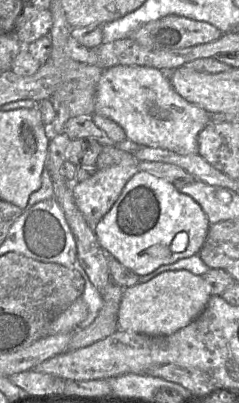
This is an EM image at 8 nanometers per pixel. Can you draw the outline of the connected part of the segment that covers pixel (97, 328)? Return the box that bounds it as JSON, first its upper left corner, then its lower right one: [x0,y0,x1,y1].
[68,303,120,351]

